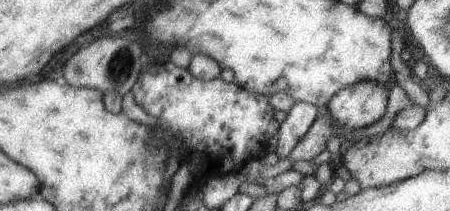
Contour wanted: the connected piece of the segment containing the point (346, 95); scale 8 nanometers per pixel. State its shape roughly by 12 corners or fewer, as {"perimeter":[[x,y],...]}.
{"perimeter":[[359,81],[337,91],[329,113],[361,130],[386,113],[389,89]]}

